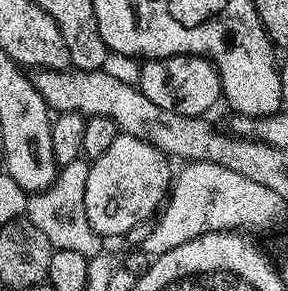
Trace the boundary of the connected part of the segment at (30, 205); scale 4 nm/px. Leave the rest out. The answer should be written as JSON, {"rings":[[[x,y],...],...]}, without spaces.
{"rings":[[[83,158],[62,165],[56,171],[54,182],[46,190],[28,195],[25,213],[26,219],[31,220],[33,226],[37,226],[41,234],[45,234],[45,238],[49,238],[52,249],[74,250],[75,253],[85,254],[89,258],[104,251],[105,248],[104,237],[95,233],[93,226],[89,226],[89,214],[85,214],[85,182],[89,182],[90,169],[90,163]]]}

